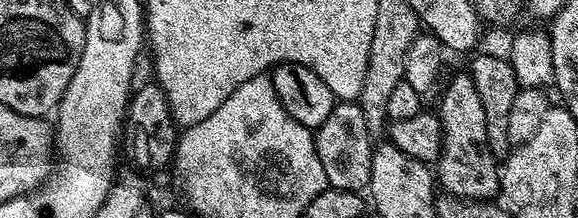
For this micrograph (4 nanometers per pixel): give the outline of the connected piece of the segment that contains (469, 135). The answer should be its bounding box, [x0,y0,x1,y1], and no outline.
[437,72,501,202]

